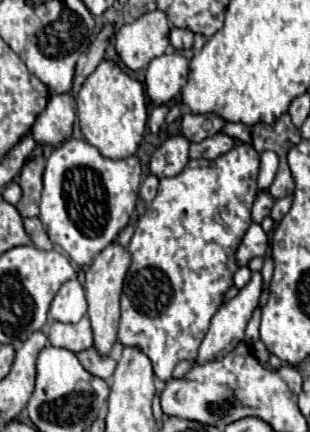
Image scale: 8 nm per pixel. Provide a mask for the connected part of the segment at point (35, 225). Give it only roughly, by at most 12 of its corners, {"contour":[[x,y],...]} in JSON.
{"contour":[[25,219],[25,231],[37,249],[51,251],[43,223]]}

